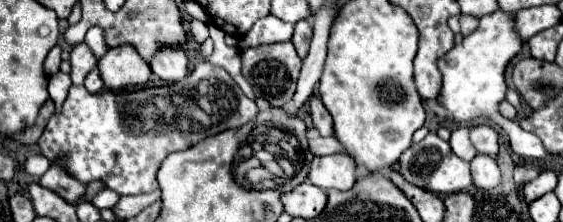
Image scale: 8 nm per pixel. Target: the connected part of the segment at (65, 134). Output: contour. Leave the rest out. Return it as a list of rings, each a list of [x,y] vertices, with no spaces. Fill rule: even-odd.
[[[203,61],[181,83],[163,87],[89,93],[83,85],[71,85],[61,111],[49,119],[39,149],[51,165],[61,161],[65,171],[83,185],[101,181],[119,195],[139,195],[159,187],[157,171],[169,153],[189,149],[221,131],[237,129],[255,115],[255,101],[239,89],[231,75]],[[149,117],[175,117],[179,121],[173,123],[173,129],[149,131]]]

